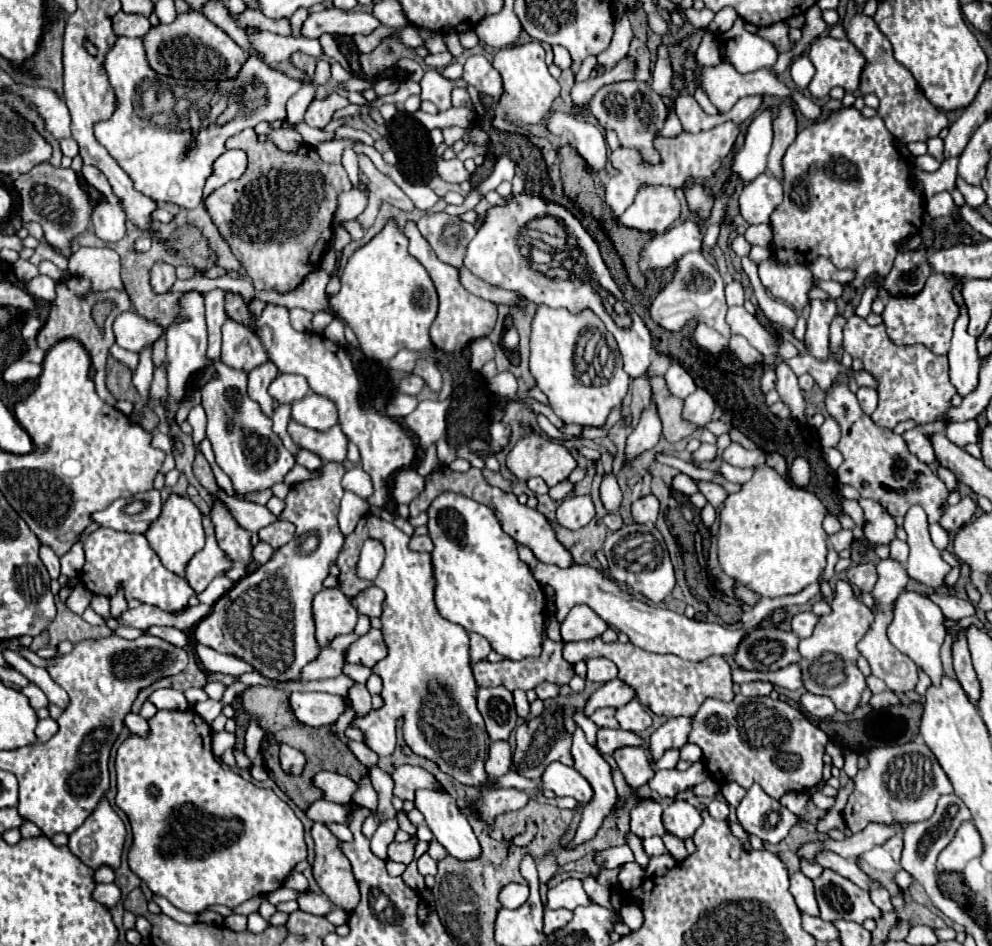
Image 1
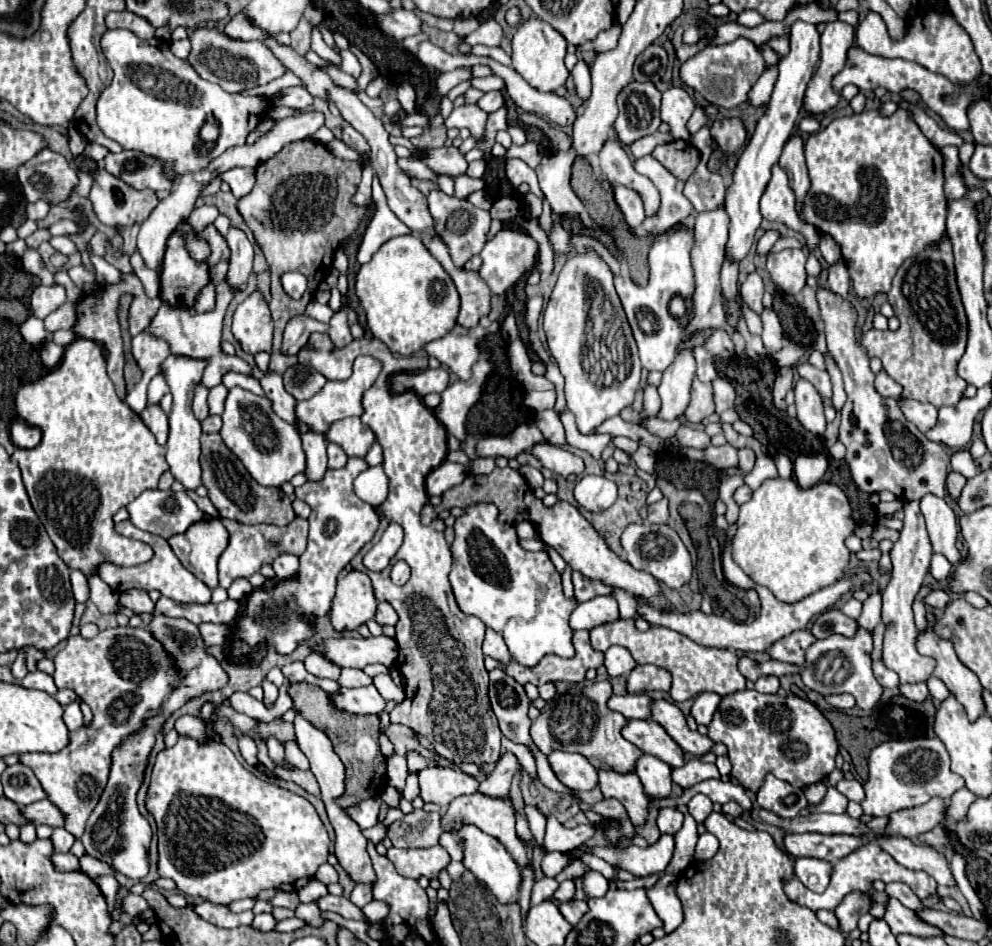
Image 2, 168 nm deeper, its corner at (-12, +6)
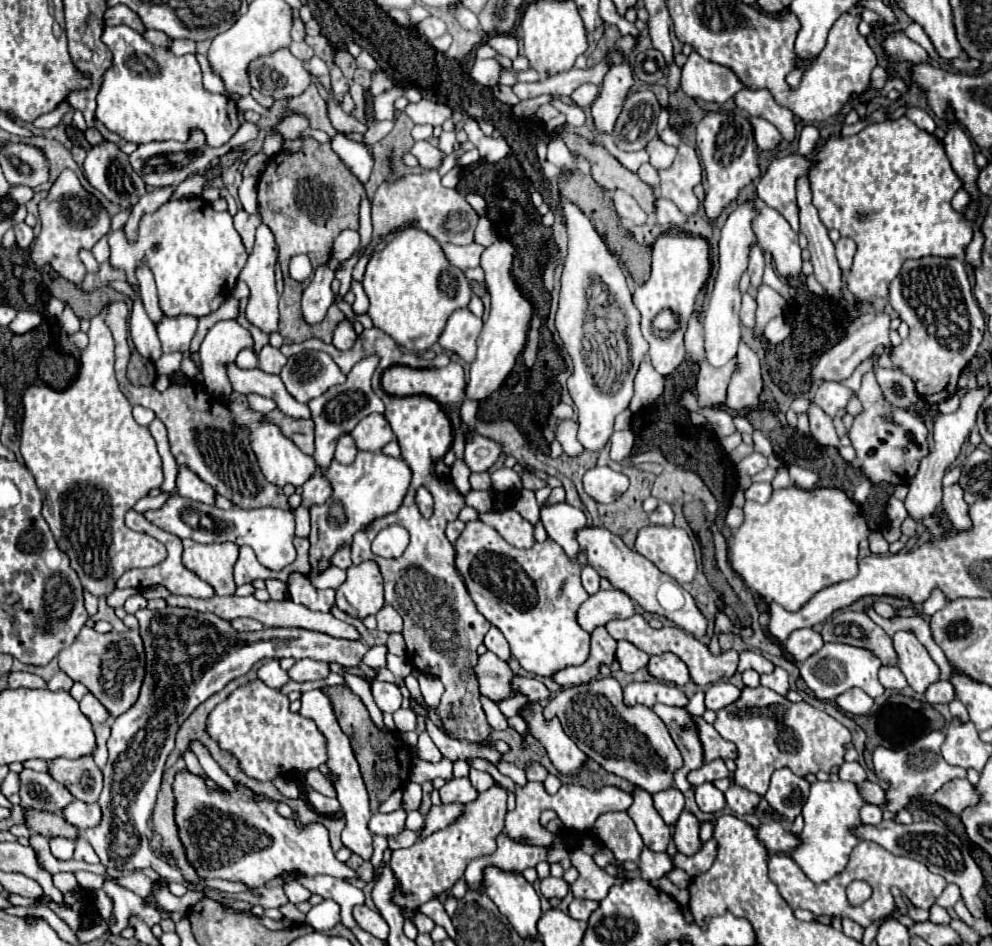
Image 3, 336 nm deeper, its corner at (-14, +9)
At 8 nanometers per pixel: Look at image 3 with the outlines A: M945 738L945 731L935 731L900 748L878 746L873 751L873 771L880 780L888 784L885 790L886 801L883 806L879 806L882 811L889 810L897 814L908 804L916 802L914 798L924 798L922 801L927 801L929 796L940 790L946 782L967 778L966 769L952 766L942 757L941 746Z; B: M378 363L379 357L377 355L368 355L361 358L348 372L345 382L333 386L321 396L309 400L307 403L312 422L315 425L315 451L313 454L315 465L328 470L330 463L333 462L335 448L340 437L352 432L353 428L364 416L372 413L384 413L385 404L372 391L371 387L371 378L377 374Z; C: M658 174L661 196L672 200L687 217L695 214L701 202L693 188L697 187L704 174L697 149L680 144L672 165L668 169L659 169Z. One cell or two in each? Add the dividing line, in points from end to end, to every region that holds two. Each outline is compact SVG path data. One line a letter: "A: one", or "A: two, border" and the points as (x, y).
A: one
B: one
C: one

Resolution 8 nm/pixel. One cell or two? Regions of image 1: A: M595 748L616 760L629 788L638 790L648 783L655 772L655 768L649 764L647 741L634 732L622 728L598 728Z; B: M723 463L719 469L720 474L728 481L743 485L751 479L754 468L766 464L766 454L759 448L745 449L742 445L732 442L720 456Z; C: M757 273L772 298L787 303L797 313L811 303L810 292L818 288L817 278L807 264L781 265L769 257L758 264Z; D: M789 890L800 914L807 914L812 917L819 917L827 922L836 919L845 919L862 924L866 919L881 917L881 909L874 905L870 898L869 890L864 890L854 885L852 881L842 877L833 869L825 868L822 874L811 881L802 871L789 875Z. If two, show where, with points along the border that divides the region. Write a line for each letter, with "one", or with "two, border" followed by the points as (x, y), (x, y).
A: two, border (646, 748), (639, 744), (620, 746), (611, 756)
B: two, border (724, 462), (743, 468), (753, 468)
C: one
D: two, border (812, 881), (815, 898), (819, 915)

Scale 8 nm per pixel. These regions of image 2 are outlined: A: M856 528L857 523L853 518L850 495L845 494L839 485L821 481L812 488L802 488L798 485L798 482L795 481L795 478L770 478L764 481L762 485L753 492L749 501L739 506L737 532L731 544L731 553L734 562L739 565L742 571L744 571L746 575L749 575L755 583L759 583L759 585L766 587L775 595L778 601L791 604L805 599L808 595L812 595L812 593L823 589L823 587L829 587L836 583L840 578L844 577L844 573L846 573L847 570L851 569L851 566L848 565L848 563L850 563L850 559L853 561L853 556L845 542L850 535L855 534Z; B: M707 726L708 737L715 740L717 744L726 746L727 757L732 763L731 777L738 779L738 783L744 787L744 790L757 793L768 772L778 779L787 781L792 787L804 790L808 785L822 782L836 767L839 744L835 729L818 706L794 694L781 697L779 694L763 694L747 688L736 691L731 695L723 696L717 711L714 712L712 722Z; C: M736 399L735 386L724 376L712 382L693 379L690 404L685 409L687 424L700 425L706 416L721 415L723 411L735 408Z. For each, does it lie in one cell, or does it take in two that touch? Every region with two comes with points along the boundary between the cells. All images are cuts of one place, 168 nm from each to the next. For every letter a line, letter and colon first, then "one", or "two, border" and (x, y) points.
A: one
B: one
C: two, border (711, 382), (713, 398), (715, 413)

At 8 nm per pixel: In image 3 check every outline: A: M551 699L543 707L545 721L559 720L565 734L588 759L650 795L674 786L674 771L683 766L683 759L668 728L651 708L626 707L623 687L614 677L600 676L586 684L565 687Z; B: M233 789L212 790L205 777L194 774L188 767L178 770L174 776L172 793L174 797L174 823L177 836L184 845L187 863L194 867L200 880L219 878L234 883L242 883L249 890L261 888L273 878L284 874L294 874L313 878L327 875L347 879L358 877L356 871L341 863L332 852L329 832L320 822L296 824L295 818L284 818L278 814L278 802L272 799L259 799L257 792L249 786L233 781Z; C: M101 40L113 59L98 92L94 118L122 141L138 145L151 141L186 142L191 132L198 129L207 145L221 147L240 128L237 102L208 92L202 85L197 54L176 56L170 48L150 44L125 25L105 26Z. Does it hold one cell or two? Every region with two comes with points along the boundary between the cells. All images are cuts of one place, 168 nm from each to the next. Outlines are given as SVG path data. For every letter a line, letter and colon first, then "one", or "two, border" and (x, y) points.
A: one
B: one
C: one

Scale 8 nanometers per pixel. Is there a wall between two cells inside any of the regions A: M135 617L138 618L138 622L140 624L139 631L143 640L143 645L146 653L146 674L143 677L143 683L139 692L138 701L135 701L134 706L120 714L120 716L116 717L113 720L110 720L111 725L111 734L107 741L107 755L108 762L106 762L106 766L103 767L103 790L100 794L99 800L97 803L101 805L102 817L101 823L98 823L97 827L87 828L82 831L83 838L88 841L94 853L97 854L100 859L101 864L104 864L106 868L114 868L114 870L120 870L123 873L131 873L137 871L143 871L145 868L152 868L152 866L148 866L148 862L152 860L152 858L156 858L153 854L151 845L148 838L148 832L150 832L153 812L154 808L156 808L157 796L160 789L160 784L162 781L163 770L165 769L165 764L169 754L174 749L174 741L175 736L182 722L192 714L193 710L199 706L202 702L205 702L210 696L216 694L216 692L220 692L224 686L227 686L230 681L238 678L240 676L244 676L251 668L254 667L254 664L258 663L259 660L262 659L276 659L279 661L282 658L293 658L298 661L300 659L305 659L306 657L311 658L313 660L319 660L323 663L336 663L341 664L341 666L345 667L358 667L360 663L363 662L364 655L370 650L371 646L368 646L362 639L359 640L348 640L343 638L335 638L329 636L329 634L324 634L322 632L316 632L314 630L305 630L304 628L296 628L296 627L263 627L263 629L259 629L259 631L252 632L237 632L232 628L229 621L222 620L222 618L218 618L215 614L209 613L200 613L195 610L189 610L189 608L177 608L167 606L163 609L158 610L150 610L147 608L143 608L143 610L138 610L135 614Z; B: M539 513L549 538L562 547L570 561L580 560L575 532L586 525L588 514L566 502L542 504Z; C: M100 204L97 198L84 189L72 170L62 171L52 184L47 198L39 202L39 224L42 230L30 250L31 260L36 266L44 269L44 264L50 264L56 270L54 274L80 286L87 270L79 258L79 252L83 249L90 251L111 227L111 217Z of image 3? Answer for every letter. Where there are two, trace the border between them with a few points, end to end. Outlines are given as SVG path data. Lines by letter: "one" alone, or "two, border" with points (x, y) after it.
A: one
B: one
C: one

